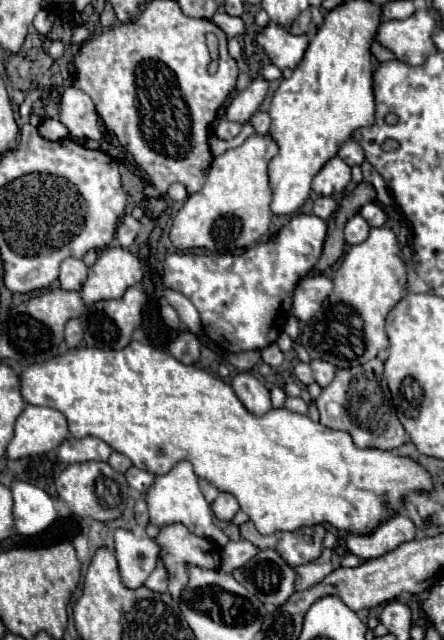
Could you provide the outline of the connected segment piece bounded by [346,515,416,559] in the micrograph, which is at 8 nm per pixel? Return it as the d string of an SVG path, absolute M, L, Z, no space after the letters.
M394 515L388 521L382 521L372 533L348 535L348 551L360 559L378 559L396 549L398 545L412 541L416 537L416 527L406 515Z

